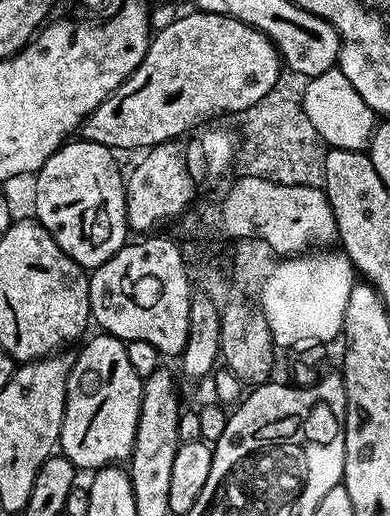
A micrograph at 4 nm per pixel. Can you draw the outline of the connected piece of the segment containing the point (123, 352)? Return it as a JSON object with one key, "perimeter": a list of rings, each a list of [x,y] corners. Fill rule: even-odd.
{"perimeter":[[[99,332],[96,335],[96,338],[88,337],[82,343],[83,351],[74,355],[71,375],[67,381],[67,403],[58,444],[62,457],[69,459],[80,471],[88,472],[102,470],[104,466],[123,464],[130,459],[131,453],[135,451],[143,395],[143,379],[137,376],[137,372],[133,372],[133,364],[129,364],[127,343],[111,334]]]}

